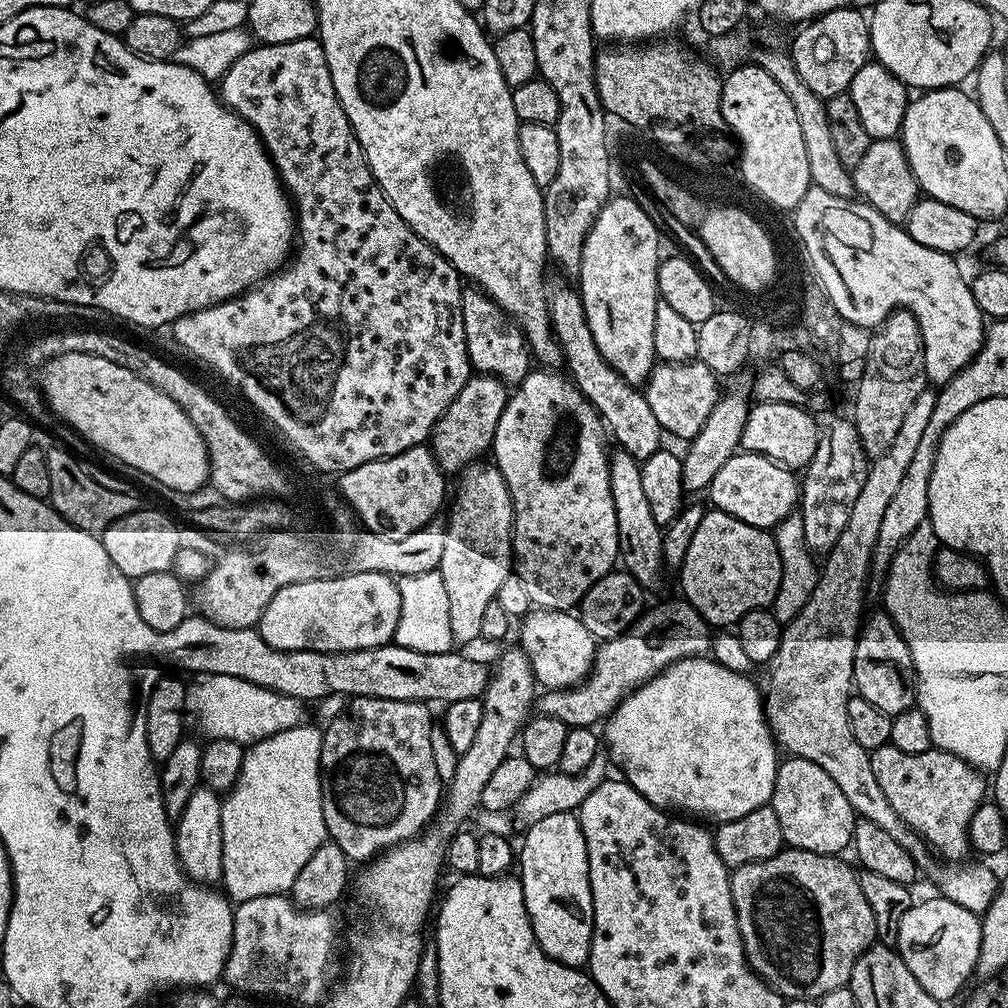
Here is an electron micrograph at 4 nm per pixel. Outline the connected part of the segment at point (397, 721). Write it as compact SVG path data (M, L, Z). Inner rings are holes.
M354 696L345 703L342 712L327 721L320 755L322 814L326 818L328 840L337 844L349 861L368 862L395 844L417 839L435 817L442 803L442 780L440 784L428 708L427 703L419 700Z

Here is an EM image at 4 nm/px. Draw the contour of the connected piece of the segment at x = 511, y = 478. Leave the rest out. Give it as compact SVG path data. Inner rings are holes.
M556 370L529 371L528 377L521 384L511 389L508 404L502 410L502 418L498 418L498 430L494 434L490 452L494 463L499 468L502 478L506 478L506 486L512 499L512 554L514 572L522 578L536 608L549 608L555 612L567 612L579 605L581 598L604 575L617 567L620 551L618 550L618 518L614 518L614 498L610 494L610 470L608 469L609 449L604 449L606 429L592 403L581 394L576 385L565 375L559 376Z

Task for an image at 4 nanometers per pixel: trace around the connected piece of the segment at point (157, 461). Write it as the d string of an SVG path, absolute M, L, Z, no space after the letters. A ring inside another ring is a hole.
M67 352L51 360L49 365L43 367L42 373L42 393L49 409L63 423L79 432L93 449L101 448L106 455L129 464L134 471L157 480L162 487L172 492L196 492L209 483L208 451L204 439L178 402L166 398L162 390L147 384L141 376L135 376L130 370L101 356L77 352Z

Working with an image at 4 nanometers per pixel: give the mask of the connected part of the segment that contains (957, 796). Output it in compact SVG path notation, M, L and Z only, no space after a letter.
M890 743L871 752L870 766L874 766L874 778L878 778L886 802L890 802L900 821L929 849L940 851L948 859L945 861L963 861L970 852L968 827L978 806L986 800L985 777L980 769L935 746L922 754L906 754L906 750L898 750Z

